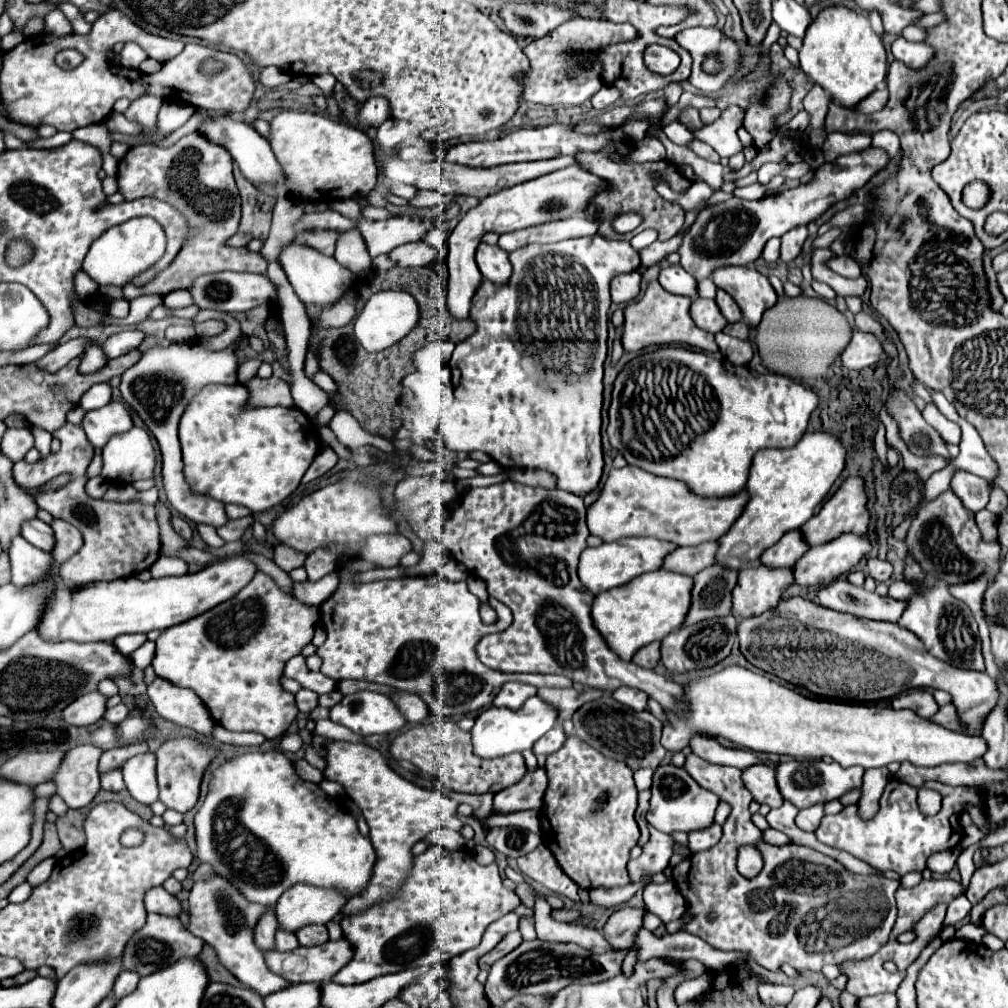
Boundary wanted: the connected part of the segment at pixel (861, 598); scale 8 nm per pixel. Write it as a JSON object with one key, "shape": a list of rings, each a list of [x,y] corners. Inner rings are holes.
{"shape":[[[838,579],[822,587],[818,591],[818,601],[828,609],[878,621],[898,621],[906,609],[906,601],[880,597],[878,593],[870,593],[864,587],[856,587],[846,579]]]}

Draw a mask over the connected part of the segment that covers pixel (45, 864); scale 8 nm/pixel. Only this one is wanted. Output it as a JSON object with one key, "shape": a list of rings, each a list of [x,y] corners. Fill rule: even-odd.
{"shape":[[[50,857],[50,859],[44,859],[42,863],[38,863],[32,871],[30,871],[30,875],[28,875],[28,883],[34,887],[34,885],[40,885],[40,883],[44,883],[48,877],[50,877],[50,873],[52,873],[52,869],[54,869],[54,863],[56,863],[56,859],[54,857]]]}

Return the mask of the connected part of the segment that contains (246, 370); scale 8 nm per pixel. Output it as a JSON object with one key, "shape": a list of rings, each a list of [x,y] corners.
{"shape":[[[252,361],[252,363],[244,363],[243,366],[239,366],[237,371],[238,383],[246,383],[248,379],[256,377],[260,365],[262,365],[262,361]]]}

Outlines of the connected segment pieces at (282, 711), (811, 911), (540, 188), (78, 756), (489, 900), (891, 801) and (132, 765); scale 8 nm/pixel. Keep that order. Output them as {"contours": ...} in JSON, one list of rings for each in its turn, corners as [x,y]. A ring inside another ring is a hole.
{"contours":[[[[258,571],[254,579],[230,601],[224,601],[222,605],[216,605],[198,617],[166,629],[156,639],[156,657],[152,661],[152,667],[158,677],[168,679],[178,687],[194,689],[202,703],[208,707],[214,721],[224,729],[258,731],[266,739],[276,739],[286,733],[286,729],[298,715],[294,695],[284,691],[280,685],[282,669],[290,657],[298,655],[302,647],[312,641],[316,621],[318,607],[300,603],[294,595],[278,587],[278,583],[270,575]]],[[[690,753],[686,759],[686,771],[708,791],[716,793],[720,797],[720,801],[726,801],[732,811],[722,827],[722,839],[710,847],[708,851],[700,851],[700,853],[692,853],[690,857],[686,857],[684,861],[680,861],[678,865],[678,889],[684,895],[688,907],[686,913],[690,919],[688,923],[684,923],[682,931],[688,931],[700,939],[704,939],[706,943],[714,945],[716,949],[722,951],[740,951],[748,957],[748,961],[754,961],[758,965],[762,965],[768,971],[780,971],[780,967],[784,963],[792,965],[798,971],[810,969],[810,971],[820,971],[824,965],[828,963],[840,963],[844,959],[862,959],[868,957],[872,953],[876,953],[878,947],[882,947],[886,943],[886,937],[894,925],[894,917],[896,917],[896,901],[894,901],[894,893],[900,887],[900,881],[892,881],[886,877],[870,877],[870,875],[856,875],[852,871],[848,871],[842,863],[838,863],[836,859],[806,847],[806,845],[798,845],[798,843],[790,843],[790,845],[768,845],[762,839],[762,831],[752,823],[752,813],[748,811],[748,803],[752,801],[750,791],[744,787],[742,783],[742,771],[736,767],[724,767],[724,765],[714,765],[708,763],[706,759]],[[742,845],[754,845],[764,861],[762,871],[752,877],[752,879],[744,879],[738,869],[736,869],[736,857],[738,857],[738,849]],[[836,885],[846,885],[846,903],[840,901],[832,901],[832,889]]],[[[572,165],[572,167],[564,167],[558,171],[552,171],[548,175],[542,175],[538,179],[530,179],[524,181],[520,185],[514,185],[510,189],[502,189],[486,199],[482,199],[474,209],[470,209],[456,225],[456,229],[452,231],[450,239],[448,239],[448,254],[446,264],[448,267],[448,283],[447,283],[447,307],[450,311],[450,317],[442,317],[442,325],[446,325],[450,329],[450,323],[454,321],[466,321],[468,319],[468,311],[470,311],[470,299],[476,291],[476,287],[482,281],[482,273],[474,261],[474,253],[476,247],[482,241],[482,235],[486,231],[496,231],[496,233],[510,233],[516,229],[526,229],[526,227],[534,227],[534,225],[542,225],[542,223],[550,223],[550,221],[560,221],[560,219],[568,219],[574,213],[584,213],[588,209],[588,203],[600,193],[600,191],[608,191],[610,183],[588,173],[586,169]]],[[[84,745],[70,749],[52,781],[56,783],[56,795],[64,799],[70,809],[86,807],[100,791],[98,781],[98,759],[102,749]]],[[[430,845],[430,849],[414,857],[414,867],[410,871],[410,877],[394,901],[370,907],[360,915],[350,915],[340,921],[344,939],[354,949],[354,957],[342,971],[334,975],[332,981],[342,985],[356,985],[380,975],[406,971],[420,965],[446,963],[450,961],[450,957],[476,947],[486,927],[498,917],[514,911],[518,905],[520,905],[518,895],[502,885],[496,863],[480,865],[468,855],[466,849],[446,851],[440,845]]],[[[890,779],[890,783],[886,785],[884,789],[884,795],[880,799],[880,811],[878,815],[872,819],[872,821],[862,821],[858,817],[858,809],[856,805],[848,805],[842,813],[838,815],[828,815],[822,819],[820,827],[814,831],[816,839],[828,847],[834,847],[834,849],[840,849],[840,851],[846,851],[874,867],[878,867],[880,871],[896,871],[900,875],[906,875],[910,871],[924,871],[926,869],[926,861],[932,853],[938,853],[938,851],[946,851],[946,849],[952,849],[960,843],[960,837],[962,837],[962,827],[960,827],[960,813],[964,811],[964,807],[970,803],[970,805],[976,805],[976,807],[982,807],[984,805],[984,795],[978,791],[978,789],[966,789],[966,787],[950,787],[950,785],[944,785],[944,783],[938,783],[934,781],[934,789],[942,795],[942,809],[938,815],[934,817],[924,817],[920,811],[918,811],[918,805],[916,805],[916,793],[918,789],[912,787],[912,785],[906,785],[906,783],[900,783],[900,781],[894,781]]],[[[152,751],[132,757],[122,765],[124,783],[130,795],[140,803],[154,803],[158,799],[156,785],[156,755]]]]}

